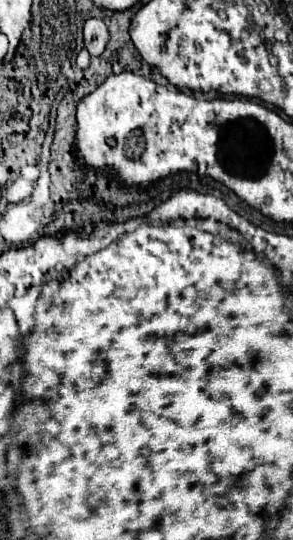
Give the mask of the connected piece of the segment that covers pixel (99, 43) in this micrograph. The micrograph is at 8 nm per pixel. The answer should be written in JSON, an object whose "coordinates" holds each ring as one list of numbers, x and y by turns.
{"coordinates":[[88,19,84,23,84,45,90,55,100,55,105,50,110,35,102,19]]}

